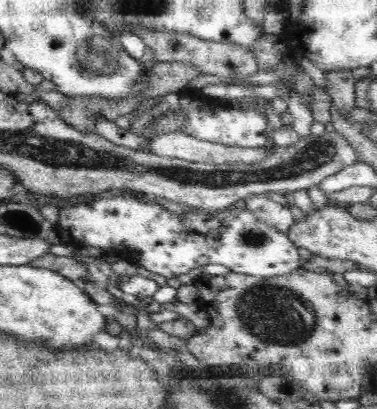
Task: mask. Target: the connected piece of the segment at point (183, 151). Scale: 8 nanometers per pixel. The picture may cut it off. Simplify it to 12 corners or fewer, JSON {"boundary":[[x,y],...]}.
{"boundary":[[182,132],[157,134],[141,149],[205,164],[256,164],[265,150],[242,150]]}

